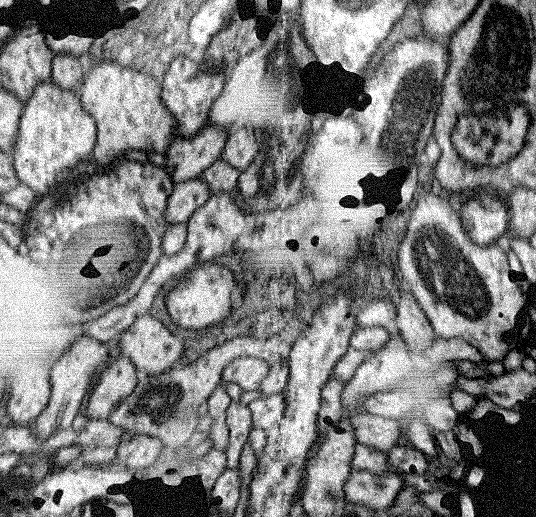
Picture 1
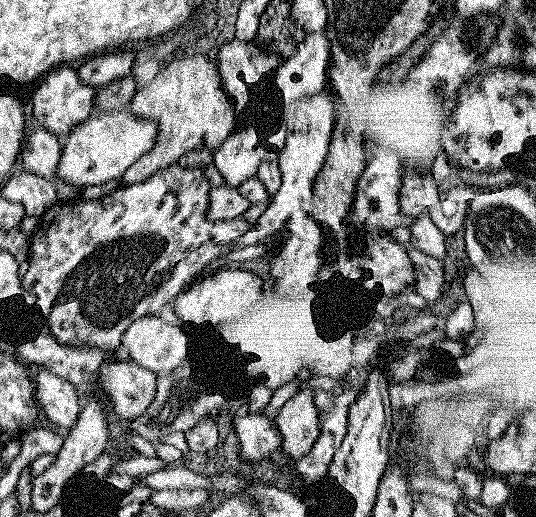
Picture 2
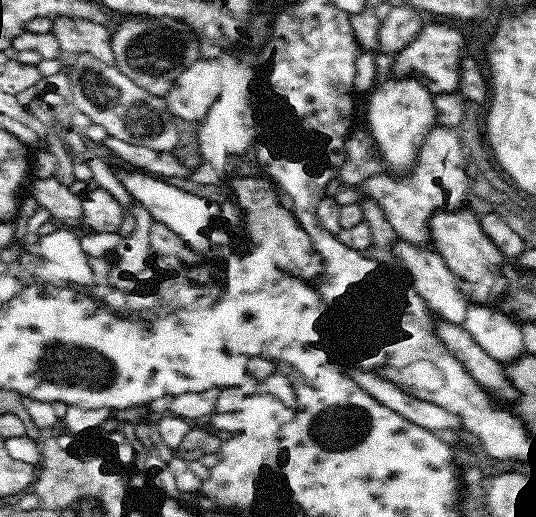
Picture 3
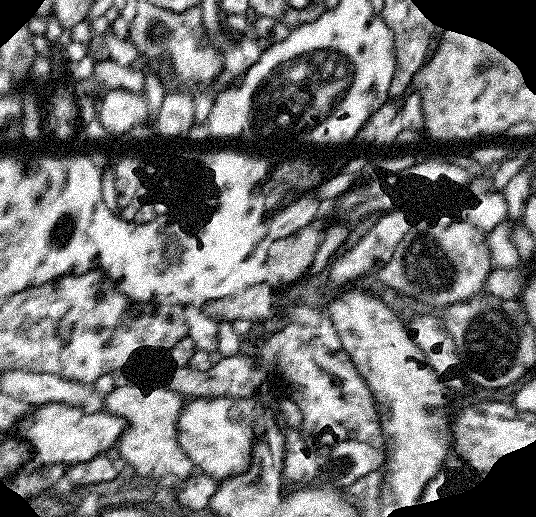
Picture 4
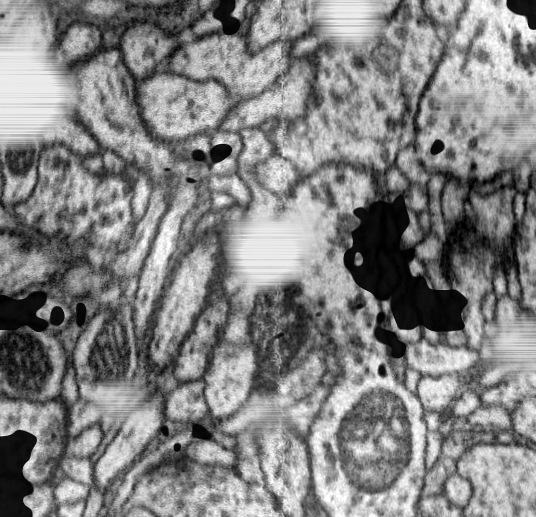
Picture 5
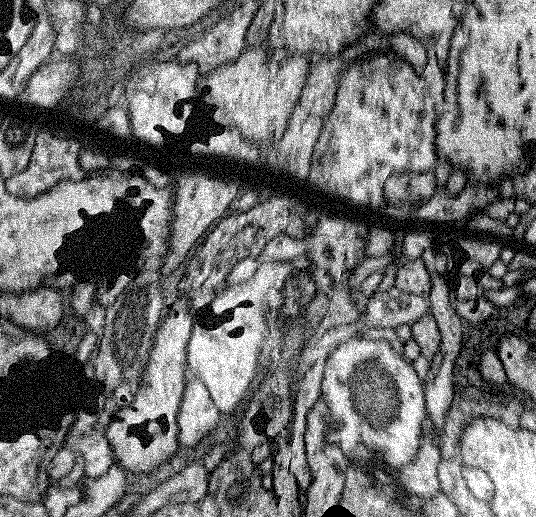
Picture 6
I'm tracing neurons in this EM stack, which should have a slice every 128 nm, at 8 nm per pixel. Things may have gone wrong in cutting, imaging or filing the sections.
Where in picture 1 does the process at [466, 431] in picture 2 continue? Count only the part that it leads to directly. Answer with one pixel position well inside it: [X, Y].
[373, 431]

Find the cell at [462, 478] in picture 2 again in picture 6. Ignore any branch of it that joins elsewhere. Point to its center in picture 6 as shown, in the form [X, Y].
[481, 485]

